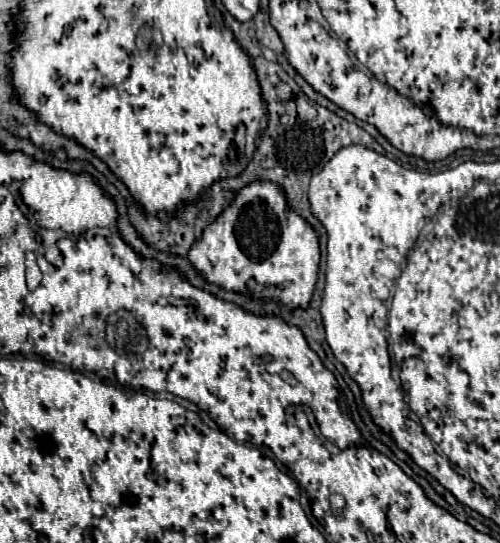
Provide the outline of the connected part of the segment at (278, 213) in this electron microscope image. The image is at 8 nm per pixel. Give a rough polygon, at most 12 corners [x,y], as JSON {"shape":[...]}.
{"shape":[[253,182],[189,262],[209,284],[309,308],[319,240]]}

